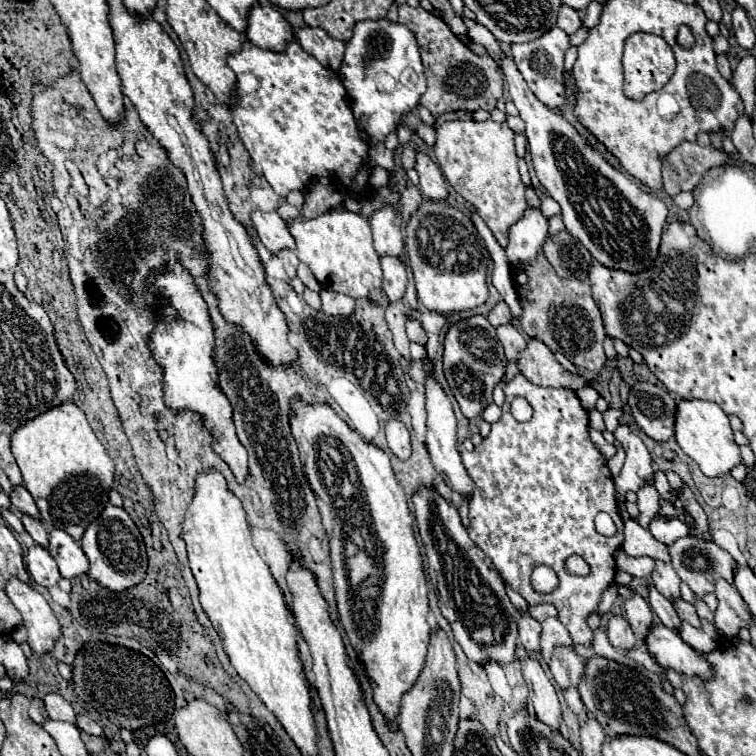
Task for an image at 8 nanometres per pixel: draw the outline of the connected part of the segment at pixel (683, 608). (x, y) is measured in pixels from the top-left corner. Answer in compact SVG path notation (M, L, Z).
M673 598L671 602L673 602L673 608L675 608L675 612L679 614L679 618L681 618L683 622L689 622L689 624L691 624L691 626L695 626L695 628L699 628L699 626L701 626L699 616L697 616L697 612L695 612L693 604L685 602L683 598Z

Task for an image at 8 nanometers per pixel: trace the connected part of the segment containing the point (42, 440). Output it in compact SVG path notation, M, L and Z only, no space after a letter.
M63 402L39 414L11 436L11 452L21 468L23 486L33 496L41 518L79 542L85 528L109 504L113 484L113 460L95 438L83 410L73 402Z

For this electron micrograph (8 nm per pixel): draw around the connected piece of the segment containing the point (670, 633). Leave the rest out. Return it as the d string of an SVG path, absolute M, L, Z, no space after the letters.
M663 624L651 626L649 634L645 636L647 652L655 658L661 668L673 668L687 676L711 676L711 666L689 646L681 640L675 630L665 628Z

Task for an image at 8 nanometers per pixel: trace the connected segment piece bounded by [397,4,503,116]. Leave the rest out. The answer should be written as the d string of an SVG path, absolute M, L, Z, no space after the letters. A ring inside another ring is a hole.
M407 4L399 6L399 24L407 26L419 44L421 60L425 66L427 76L427 90L421 96L421 104L429 108L433 116L453 112L453 110L467 110L475 112L479 108L491 112L497 100L503 94L503 74L495 60L489 56L473 54L451 30L449 26L435 14L423 10L421 6L411 8Z

